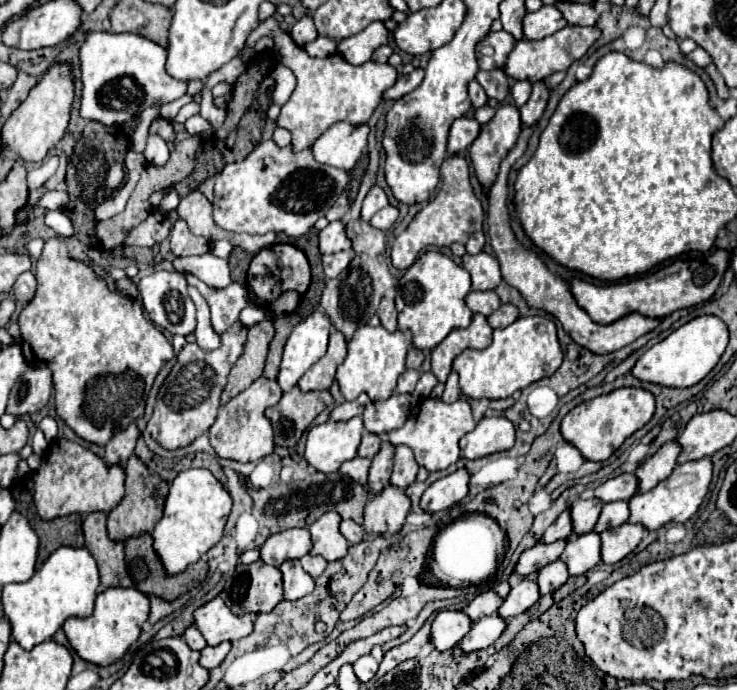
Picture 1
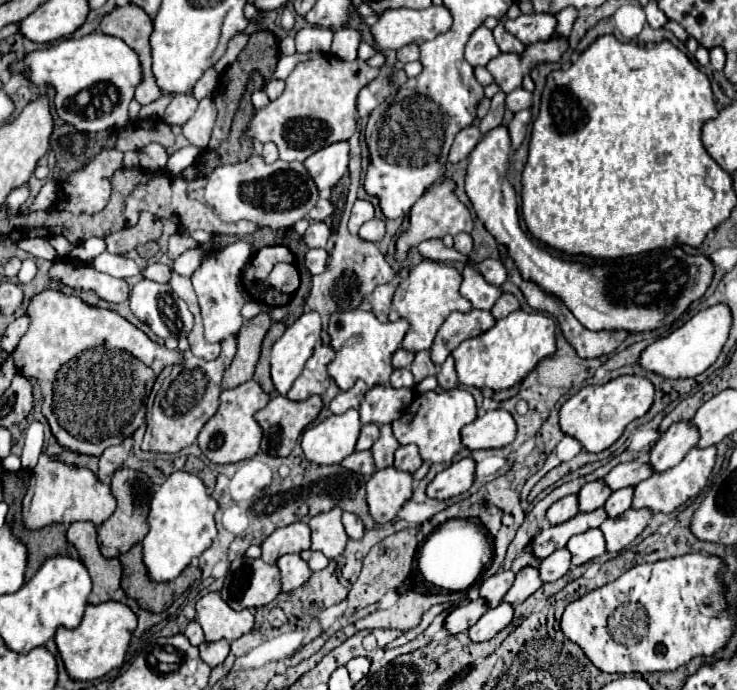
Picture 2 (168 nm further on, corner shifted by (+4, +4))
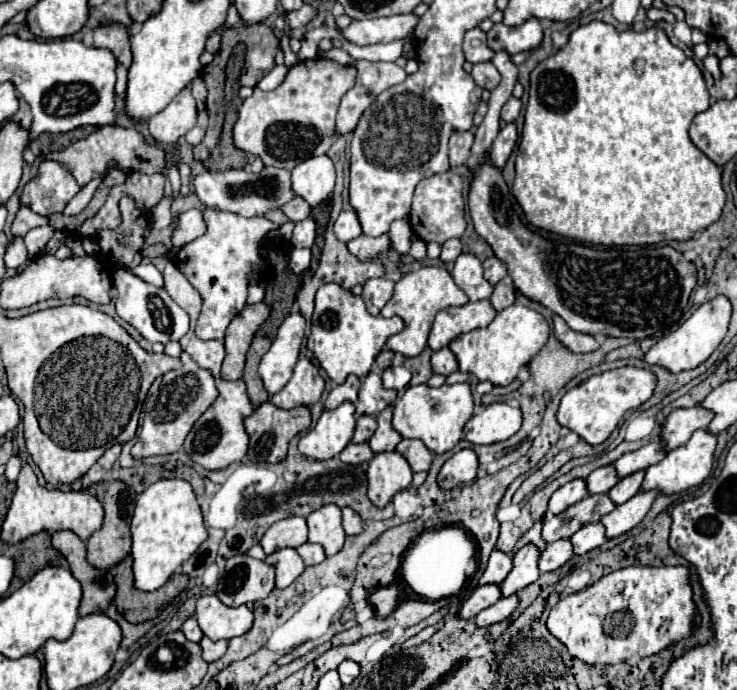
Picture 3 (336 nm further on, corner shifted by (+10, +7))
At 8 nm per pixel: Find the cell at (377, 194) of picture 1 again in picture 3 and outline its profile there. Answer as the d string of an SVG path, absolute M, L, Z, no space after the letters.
M353 209L341 211L341 215L335 221L335 235L343 243L361 235L361 223L357 221L357 213L353 213Z

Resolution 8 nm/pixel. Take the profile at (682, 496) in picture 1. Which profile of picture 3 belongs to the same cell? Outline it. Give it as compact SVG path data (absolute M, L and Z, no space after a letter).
M697 429L693 433L693 437L687 441L687 445L677 447L675 451L667 453L663 461L651 465L645 471L645 479L643 479L641 491L651 491L653 489L653 491L657 491L661 495L673 495L673 493L681 493L681 491L689 489L689 487L697 487L711 473L715 445L717 445L715 435L707 433L705 429Z

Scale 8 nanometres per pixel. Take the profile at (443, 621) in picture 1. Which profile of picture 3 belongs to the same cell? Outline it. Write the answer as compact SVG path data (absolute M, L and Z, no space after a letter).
M483 585L483 587L477 587L473 591L473 595L463 603L463 607L459 609L459 617L461 619L473 619L479 611L487 609L489 605L497 603L499 601L499 587L497 585Z

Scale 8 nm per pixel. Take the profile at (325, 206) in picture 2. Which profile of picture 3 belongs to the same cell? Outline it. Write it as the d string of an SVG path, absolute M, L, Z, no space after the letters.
M295 197L291 203L287 203L285 207L283 207L283 213L291 219L291 221L303 221L303 219L307 219L309 215L311 215L311 205L303 199L303 197Z

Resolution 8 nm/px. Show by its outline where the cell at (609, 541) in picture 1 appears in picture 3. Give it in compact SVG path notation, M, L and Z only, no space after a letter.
M657 491L637 493L623 505L617 505L609 515L601 517L601 523L605 525L607 539L615 539L615 537L631 531L635 525L639 525L641 519L651 509L651 503L655 497L657 497Z

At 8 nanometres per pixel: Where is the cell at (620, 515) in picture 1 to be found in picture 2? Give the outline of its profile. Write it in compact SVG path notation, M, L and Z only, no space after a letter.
M627 486L627 488L621 488L621 490L615 490L609 500L605 502L605 510L611 518L617 518L621 516L627 508L631 508L631 502L633 502L633 488Z

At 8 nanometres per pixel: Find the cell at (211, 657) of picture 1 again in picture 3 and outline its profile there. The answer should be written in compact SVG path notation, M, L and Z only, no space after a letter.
M203 637L201 639L201 647L203 647L203 659L207 663L213 663L217 659L221 659L227 651L227 641L221 639L221 641L211 641L209 637Z

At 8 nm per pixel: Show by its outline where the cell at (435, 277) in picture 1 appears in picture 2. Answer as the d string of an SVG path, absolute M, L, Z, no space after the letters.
M423 260L421 264L411 268L409 276L397 286L397 292L393 298L393 308L389 314L389 320L405 318L411 324L411 328L407 330L403 344L401 344L405 350L409 350L409 352L429 350L439 326L451 312L455 312L455 310L469 312L473 308L471 302L459 294L459 284L461 284L461 274L453 266L445 266L445 264L433 262L433 260Z

